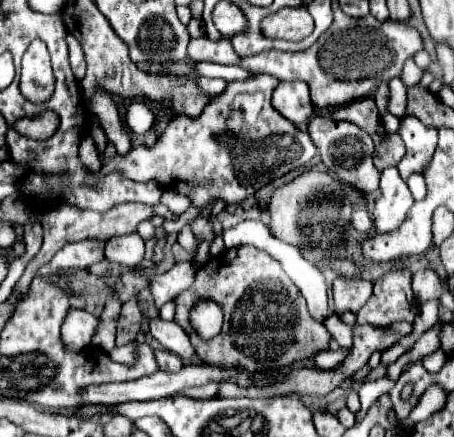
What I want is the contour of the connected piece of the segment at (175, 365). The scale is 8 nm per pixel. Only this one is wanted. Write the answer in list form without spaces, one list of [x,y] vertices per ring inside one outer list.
[[[156,349],[154,350],[154,356],[156,356],[158,364],[164,366],[164,370],[178,370],[184,364],[178,356],[174,356],[172,352],[166,352],[166,350]]]

